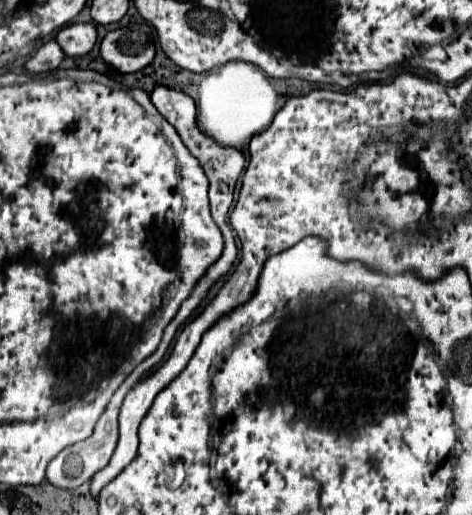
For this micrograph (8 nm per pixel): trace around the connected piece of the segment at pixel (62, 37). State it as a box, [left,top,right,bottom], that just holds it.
[55,24,97,56]

